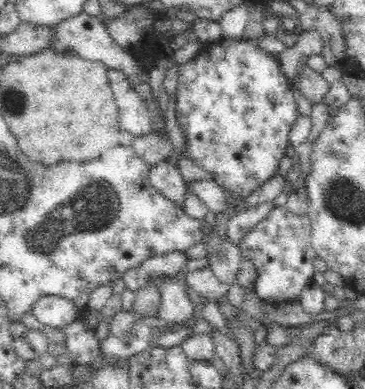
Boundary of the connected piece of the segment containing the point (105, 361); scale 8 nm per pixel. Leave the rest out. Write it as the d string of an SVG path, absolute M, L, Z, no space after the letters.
M82 320L74 321L72 325L62 328L65 334L66 354L71 355L75 365L90 366L97 370L102 366L114 364L114 367L129 367L128 361L122 361L120 358L106 358L102 352L102 343L98 343L94 328L89 327Z

